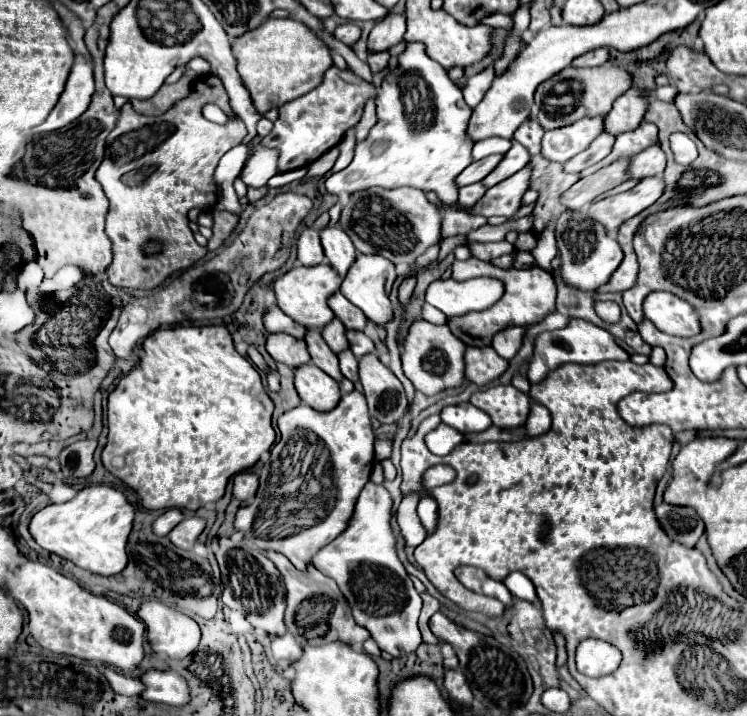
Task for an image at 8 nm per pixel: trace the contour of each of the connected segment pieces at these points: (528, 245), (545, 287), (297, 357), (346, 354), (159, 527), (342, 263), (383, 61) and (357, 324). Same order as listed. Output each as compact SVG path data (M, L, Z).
M533 231L519 234L514 246L517 250L528 251L535 247L537 243L537 236Z
M476 256L468 258L466 262L454 262L452 264L452 278L454 280L468 280L474 276L492 276L504 282L504 296L490 306L488 310L482 312L470 312L466 316L458 316L458 318L448 318L448 328L454 332L454 336L458 336L466 346L490 346L492 338L496 332L506 330L510 326L532 326L536 322L540 322L544 316L552 314L552 310L556 308L556 282L552 278L550 272L532 266L532 268L510 268L510 270L500 270L494 268L488 260L480 260Z
M270 334L266 340L266 352L276 360L290 368L298 368L310 362L304 340L298 340L288 334Z
M342 350L342 352L338 352L338 360L340 360L340 370L342 370L342 374L344 374L348 380L356 382L356 380L358 380L358 360L354 358L354 354L352 354L350 350Z
M170 508L170 510L166 510L162 516L158 516L154 520L154 532L158 536L166 536L180 520L184 520L184 514L180 510L176 510L176 508Z
M326 226L320 232L320 238L322 238L324 254L330 260L330 266L340 276L346 276L348 268L356 260L356 248L352 246L352 240L348 238L348 234L344 234L344 230L340 230L338 226Z
M372 52L372 54L368 56L370 70L372 70L372 72L384 70L384 68L386 68L386 64L388 64L388 58L390 58L390 54L388 54L388 52Z
M336 292L330 300L328 306L332 308L332 312L336 314L336 318L352 330L364 330L368 318L364 318L364 312L360 312L352 302L348 302L340 292Z

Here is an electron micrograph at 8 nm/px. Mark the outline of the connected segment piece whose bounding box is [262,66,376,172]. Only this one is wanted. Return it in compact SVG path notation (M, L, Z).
M330 66L324 72L324 80L320 86L280 106L280 116L274 122L272 132L266 138L262 138L264 146L278 150L278 170L288 172L310 166L324 152L338 146L344 140L346 132L360 120L364 104L370 98L376 98L374 84L356 76L350 68L340 70L336 66Z

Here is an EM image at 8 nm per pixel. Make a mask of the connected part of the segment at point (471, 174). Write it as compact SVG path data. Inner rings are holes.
M496 154L496 156L488 156L484 160L472 162L468 168L464 168L460 172L460 176L456 178L456 186L462 188L462 186L468 186L468 184L480 182L484 176L488 176L492 172L492 168L500 162L500 158L502 158L502 154Z

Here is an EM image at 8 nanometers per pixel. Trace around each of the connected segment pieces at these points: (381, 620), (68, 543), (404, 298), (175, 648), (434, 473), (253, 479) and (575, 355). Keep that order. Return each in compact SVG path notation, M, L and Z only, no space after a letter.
M368 482L358 496L348 530L324 546L312 558L312 564L338 584L348 600L354 620L370 632L378 648L400 658L412 654L412 650L422 644L418 630L422 598L396 556L396 542L390 530L390 506L392 500L388 490L382 484Z
M106 484L86 486L70 502L50 504L36 512L30 522L30 534L44 550L66 558L84 570L102 576L116 576L128 564L126 544L132 532L134 514L134 506L120 490Z
M414 276L406 278L406 280L400 284L400 288L398 288L398 296L400 296L400 302L402 302L402 304L408 304L408 298L412 296L414 286L416 286L416 278L414 278Z
M146 600L138 610L138 618L146 626L146 638L156 654L182 660L200 644L198 624L162 602Z
M438 464L438 466L432 466L426 474L424 474L424 486L428 488L436 488L436 486L442 486L442 484L448 484L456 478L454 470L446 464Z
M240 472L234 476L234 498L248 502L256 496L258 490L258 476L252 472Z
M574 318L563 329L543 332L540 337L536 336L534 358L532 358L532 367L528 367L527 377L531 384L535 384L538 383L538 380L542 380L550 370L556 370L558 366L568 364L568 362L598 364L604 360L626 360L626 358L630 358L630 356L614 342L614 336L608 330L590 324L586 320Z

